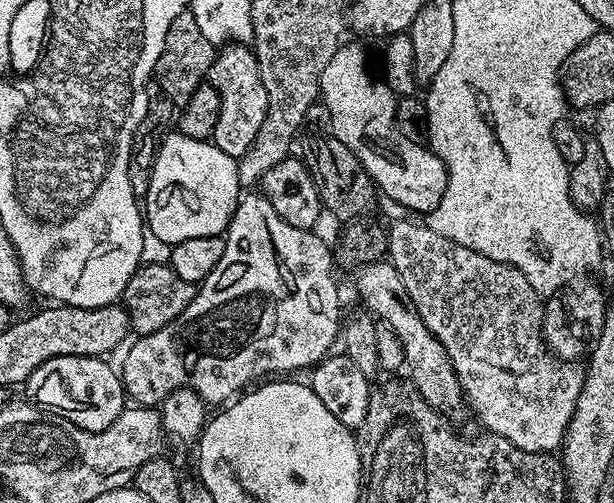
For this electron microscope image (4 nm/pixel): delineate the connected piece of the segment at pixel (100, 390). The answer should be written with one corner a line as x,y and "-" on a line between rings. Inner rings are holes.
95,355
86,357
54,357
28,378
26,384
27,398
32,406
39,407
43,414
73,423
87,431
101,431
124,411
126,392
123,378
103,358

